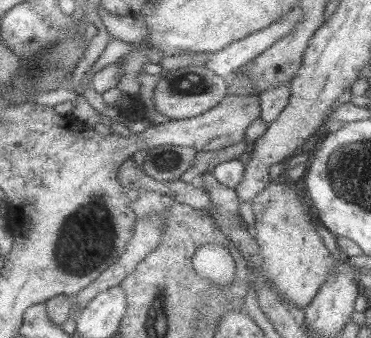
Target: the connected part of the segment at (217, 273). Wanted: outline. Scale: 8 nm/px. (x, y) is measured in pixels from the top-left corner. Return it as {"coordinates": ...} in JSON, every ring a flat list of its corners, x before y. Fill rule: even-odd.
{"coordinates":[[207,243,197,249,194,266,201,278,209,278,223,290,231,286,236,277,236,259,228,247,217,243]]}

